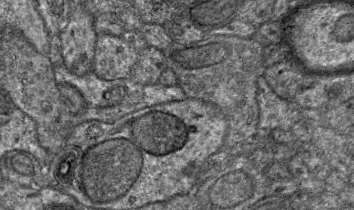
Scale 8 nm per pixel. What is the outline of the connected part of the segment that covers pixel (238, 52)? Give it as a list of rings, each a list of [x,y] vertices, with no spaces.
[[[206,35],[197,42],[172,42],[163,51],[167,68],[175,73],[187,98],[215,105],[227,120],[224,147],[233,147],[258,134],[257,79],[265,70],[263,46],[254,38]]]

